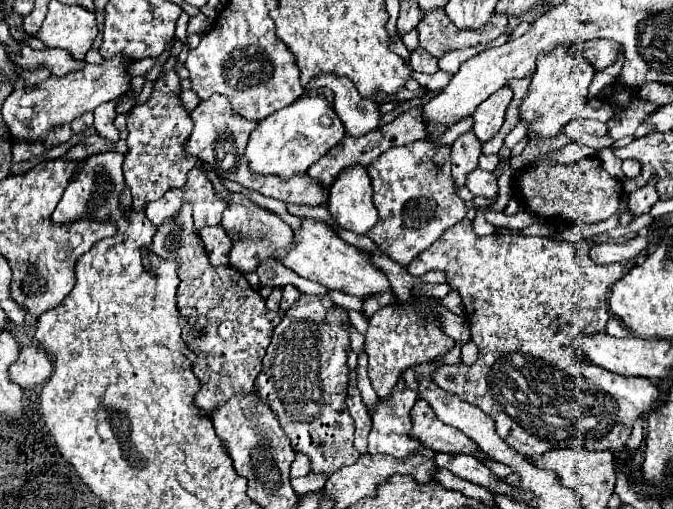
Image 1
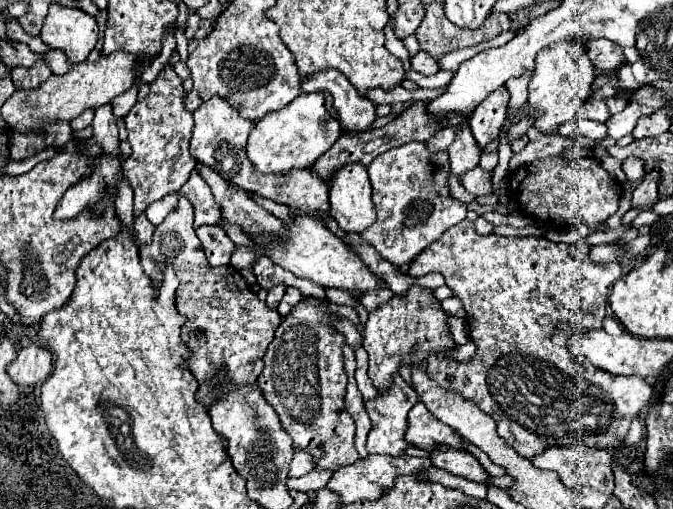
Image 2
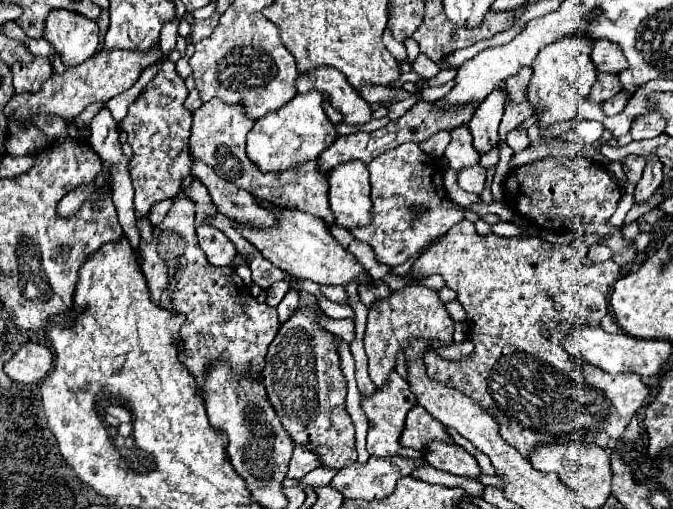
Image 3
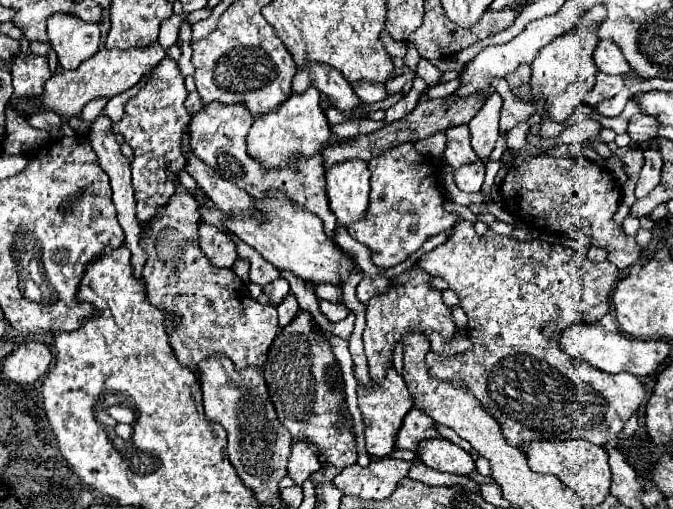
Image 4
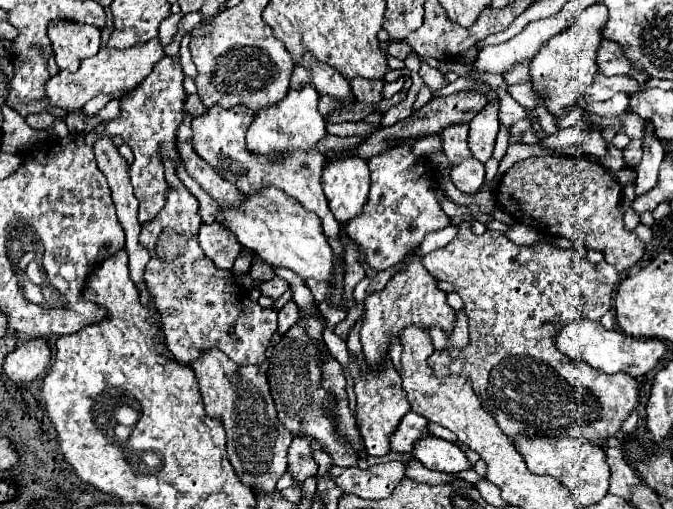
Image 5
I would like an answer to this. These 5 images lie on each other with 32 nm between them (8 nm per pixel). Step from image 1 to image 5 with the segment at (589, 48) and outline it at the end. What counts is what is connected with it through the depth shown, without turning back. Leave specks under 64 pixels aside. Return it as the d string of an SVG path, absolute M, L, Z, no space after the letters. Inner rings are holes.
M602 40L598 52L596 52L596 62L598 62L598 70L606 76L632 76L638 82L646 82L648 76L642 72L636 72L630 64L630 60L624 56L622 46L618 42L612 40Z

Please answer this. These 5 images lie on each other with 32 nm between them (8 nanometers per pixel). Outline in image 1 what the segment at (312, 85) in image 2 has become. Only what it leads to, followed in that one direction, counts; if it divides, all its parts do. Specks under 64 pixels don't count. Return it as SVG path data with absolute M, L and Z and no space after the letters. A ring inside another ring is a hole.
M322 74L306 90L314 90L326 86L334 92L334 110L342 118L346 132L354 138L378 130L382 126L382 112L374 100L362 98L354 84L348 78L340 78L334 74Z

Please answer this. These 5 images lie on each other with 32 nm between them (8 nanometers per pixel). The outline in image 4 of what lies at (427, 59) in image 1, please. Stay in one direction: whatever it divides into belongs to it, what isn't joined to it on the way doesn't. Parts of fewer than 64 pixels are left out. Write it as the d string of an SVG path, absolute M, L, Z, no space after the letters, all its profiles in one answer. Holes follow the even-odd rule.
M420 58L418 66L416 66L416 74L428 84L428 86L434 86L438 84L438 78L440 78L440 70L426 58Z

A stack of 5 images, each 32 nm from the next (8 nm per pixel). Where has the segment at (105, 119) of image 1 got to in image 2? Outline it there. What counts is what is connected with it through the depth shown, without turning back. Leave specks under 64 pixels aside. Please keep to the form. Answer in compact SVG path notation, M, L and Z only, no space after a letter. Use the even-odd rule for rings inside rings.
M104 104L96 109L92 128L94 128L94 138L104 148L104 154L120 154L118 128L116 128L116 116L112 114L112 104Z

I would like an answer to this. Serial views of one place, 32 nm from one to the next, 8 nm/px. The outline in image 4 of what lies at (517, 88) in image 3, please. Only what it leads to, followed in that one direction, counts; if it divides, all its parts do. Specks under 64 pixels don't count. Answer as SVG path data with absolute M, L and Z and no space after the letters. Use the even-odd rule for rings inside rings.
M522 64L522 66L517 68L516 72L513 72L506 77L509 88L511 90L514 90L520 86L524 86L524 84L528 84L530 81L531 69L529 66L524 65L527 64Z

